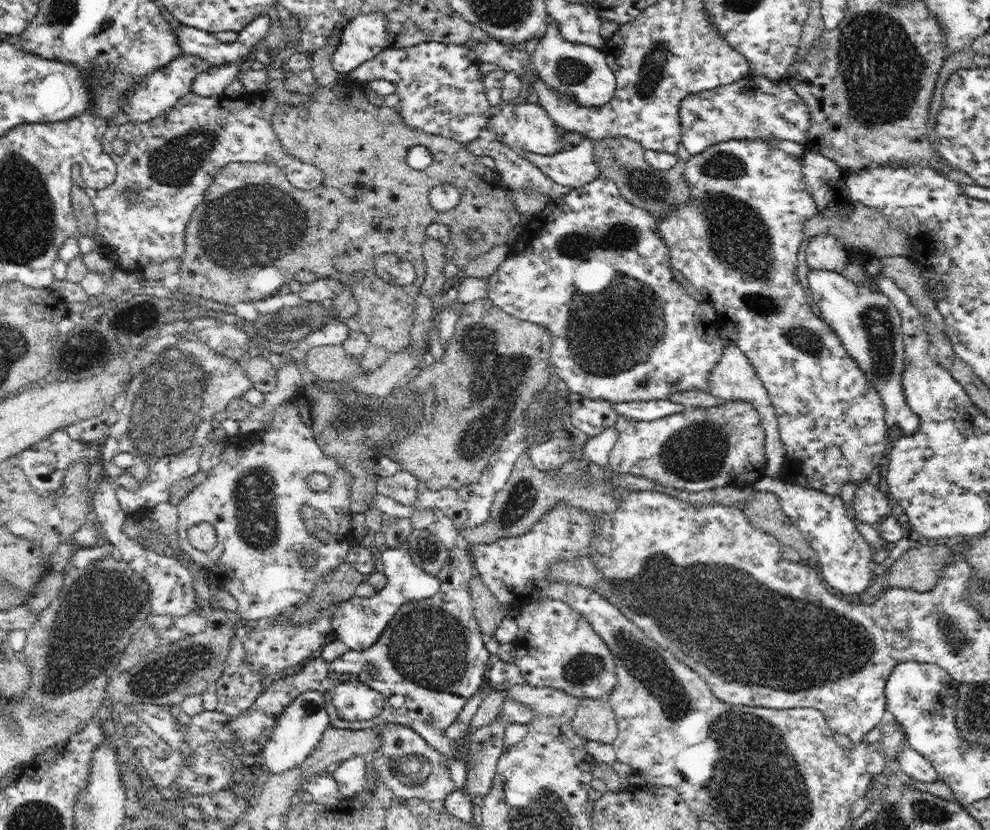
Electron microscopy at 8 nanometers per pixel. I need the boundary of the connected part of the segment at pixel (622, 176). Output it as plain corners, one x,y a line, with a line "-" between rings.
626,137
594,139
594,161
600,169
600,176
608,177
616,183
620,194
632,205
646,209
659,216
670,212
674,206
690,200
690,187
684,175
684,160
668,170
653,169
645,159
645,148
639,143

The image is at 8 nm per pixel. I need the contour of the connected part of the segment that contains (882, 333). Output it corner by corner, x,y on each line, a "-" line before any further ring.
811,269
808,284
821,310
822,320
840,337
844,349
865,373
884,403
885,422
889,431
887,438
893,436
898,440
904,435
919,432
920,417
907,405
902,385
904,372
910,363
904,353
901,316
896,305
876,287
855,283
832,270

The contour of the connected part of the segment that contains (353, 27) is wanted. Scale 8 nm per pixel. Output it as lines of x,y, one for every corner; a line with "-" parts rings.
370,12
370,14
359,14
348,22
340,32
339,43
331,58
334,70
347,74
354,68
358,68
362,62
370,60
379,52
388,47
388,27
387,19
380,12

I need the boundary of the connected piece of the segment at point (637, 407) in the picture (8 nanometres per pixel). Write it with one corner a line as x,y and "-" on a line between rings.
648,400
612,403
611,406
619,416
652,422
660,418
678,414
685,406
668,400

